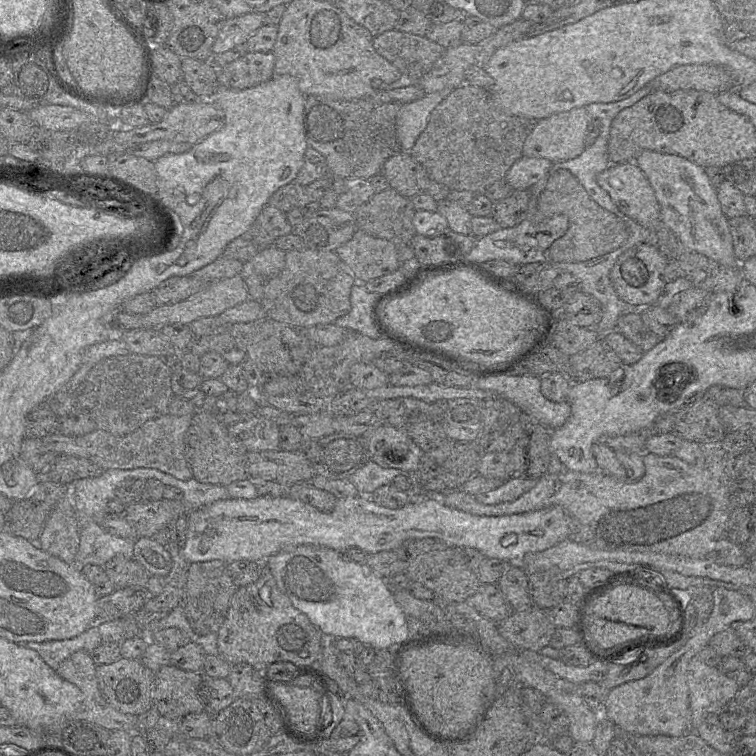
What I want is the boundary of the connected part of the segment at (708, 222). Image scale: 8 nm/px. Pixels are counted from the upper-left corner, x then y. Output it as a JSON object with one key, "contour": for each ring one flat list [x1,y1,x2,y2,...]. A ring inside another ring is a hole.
{"contour":[[651,150,642,151,636,157,634,163,644,173,654,190,655,197,660,206,662,225,676,235,686,251,697,252,727,267,741,268,741,263,734,254,728,218,721,210,716,188,710,183,704,168,684,157,658,153]]}

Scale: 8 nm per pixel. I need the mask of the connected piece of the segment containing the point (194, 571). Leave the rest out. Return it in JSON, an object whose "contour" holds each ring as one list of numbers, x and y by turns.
{"contour":[[211,560,188,565,182,607,191,628,196,634,217,633,226,617,230,601,237,588,230,577,228,563,226,562]]}

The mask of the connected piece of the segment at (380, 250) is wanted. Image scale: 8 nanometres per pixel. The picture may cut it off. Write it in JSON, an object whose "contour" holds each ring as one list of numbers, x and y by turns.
{"contour":[[359,229,335,252,360,283,392,273,401,266,397,244]]}

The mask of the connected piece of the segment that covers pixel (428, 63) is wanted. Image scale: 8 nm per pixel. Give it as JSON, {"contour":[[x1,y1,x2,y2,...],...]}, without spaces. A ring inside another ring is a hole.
{"contour":[[397,29,386,31,373,39,375,51,402,74,418,77,427,74,441,59,446,48,429,40]]}

